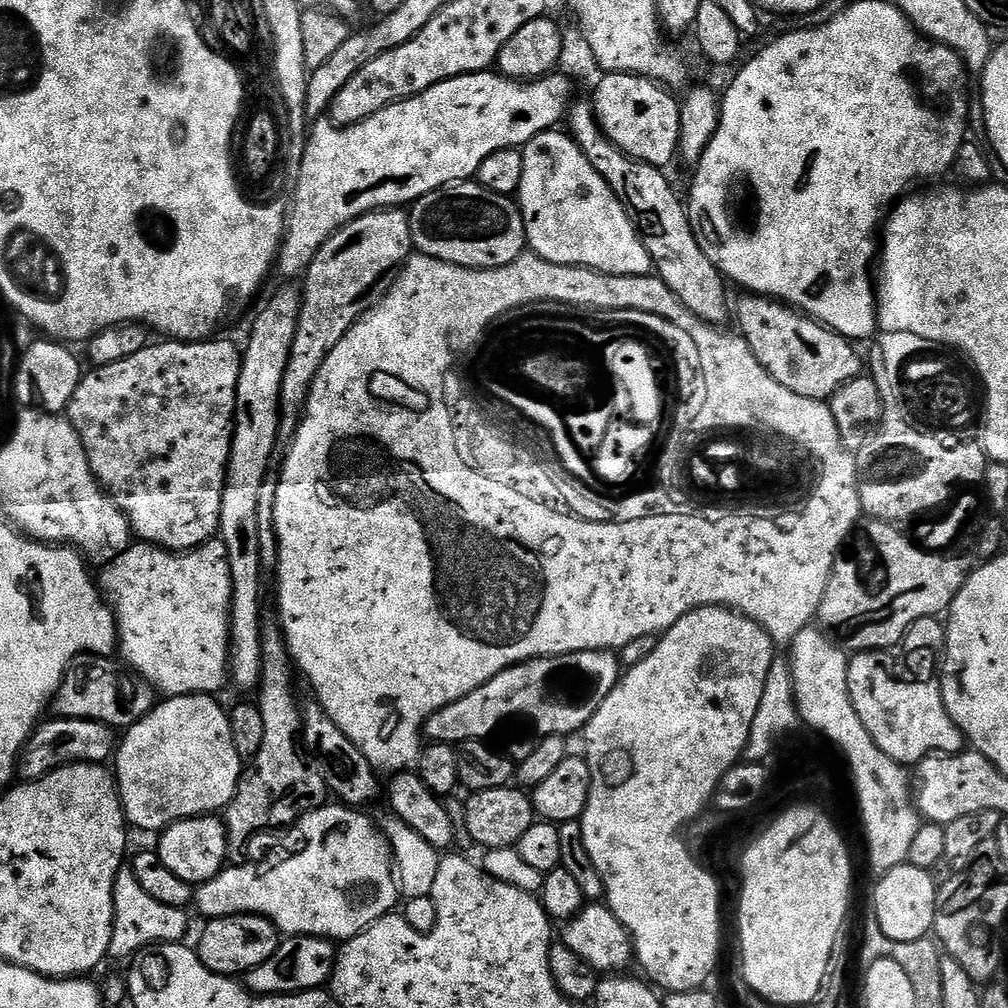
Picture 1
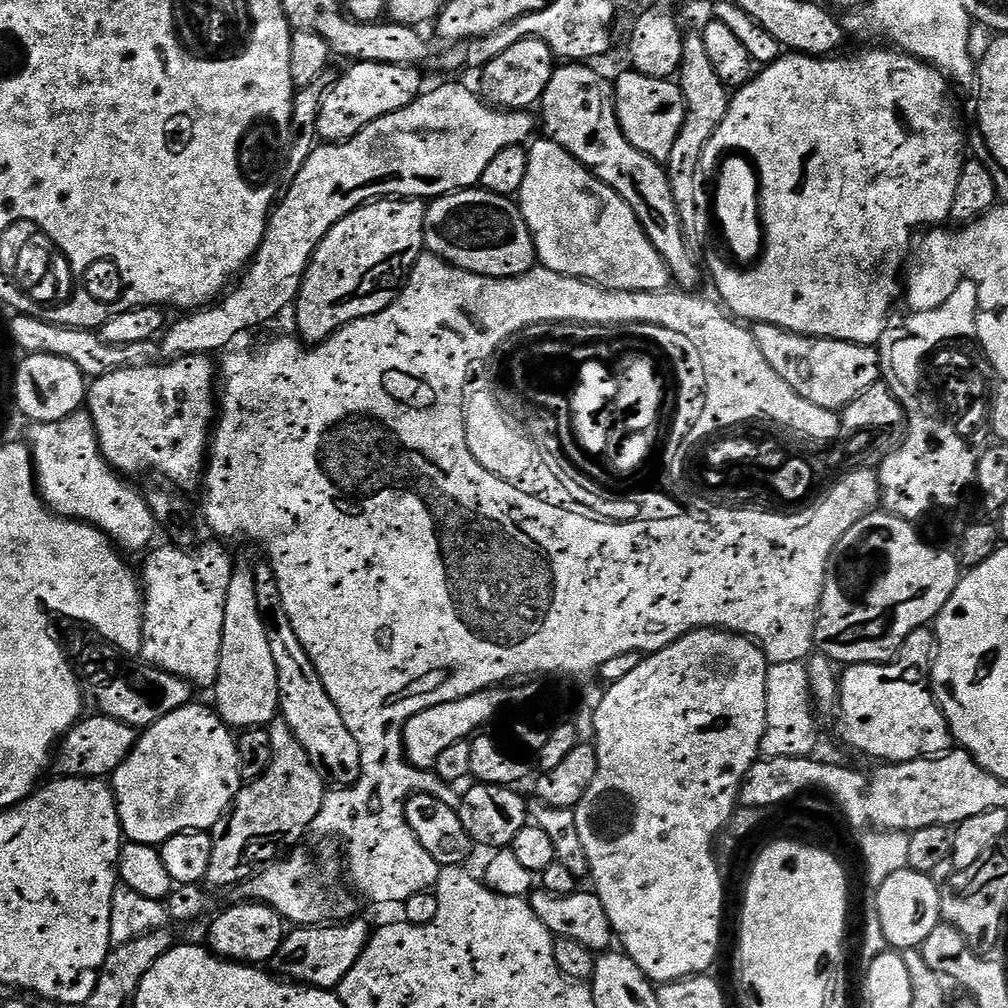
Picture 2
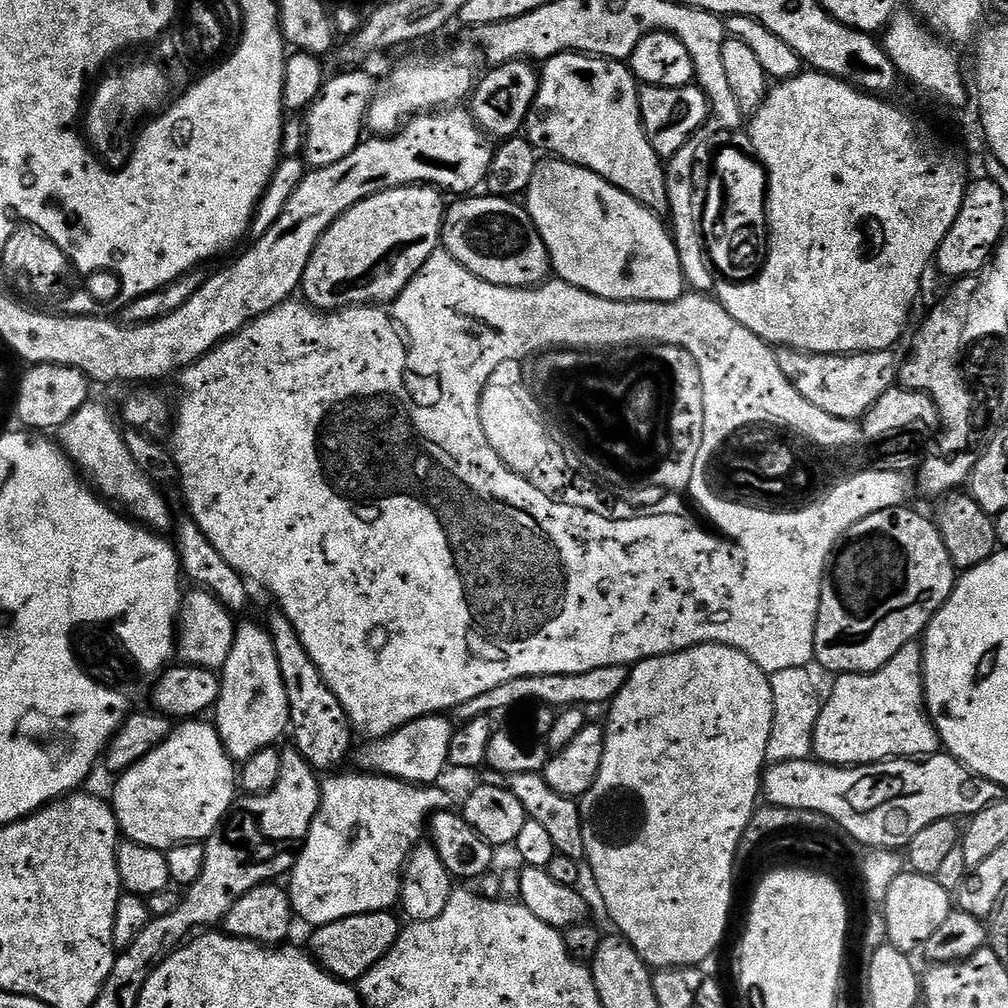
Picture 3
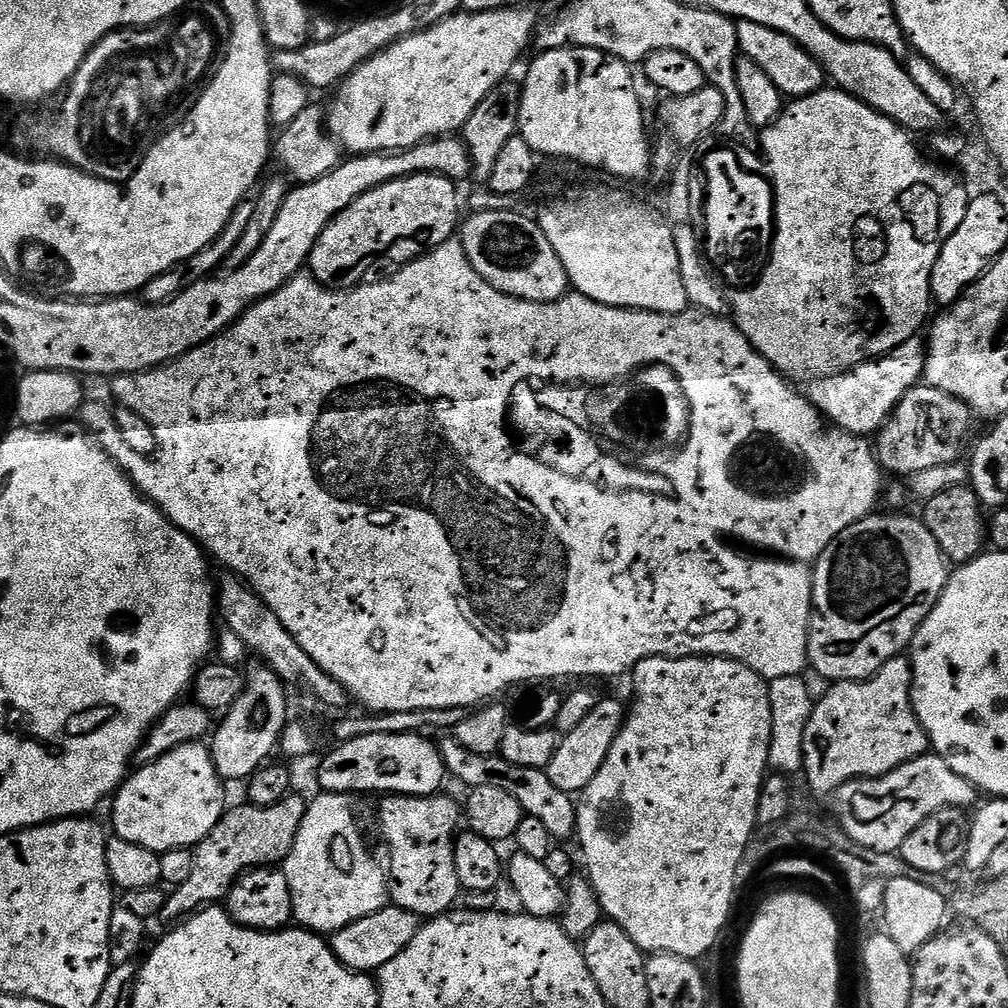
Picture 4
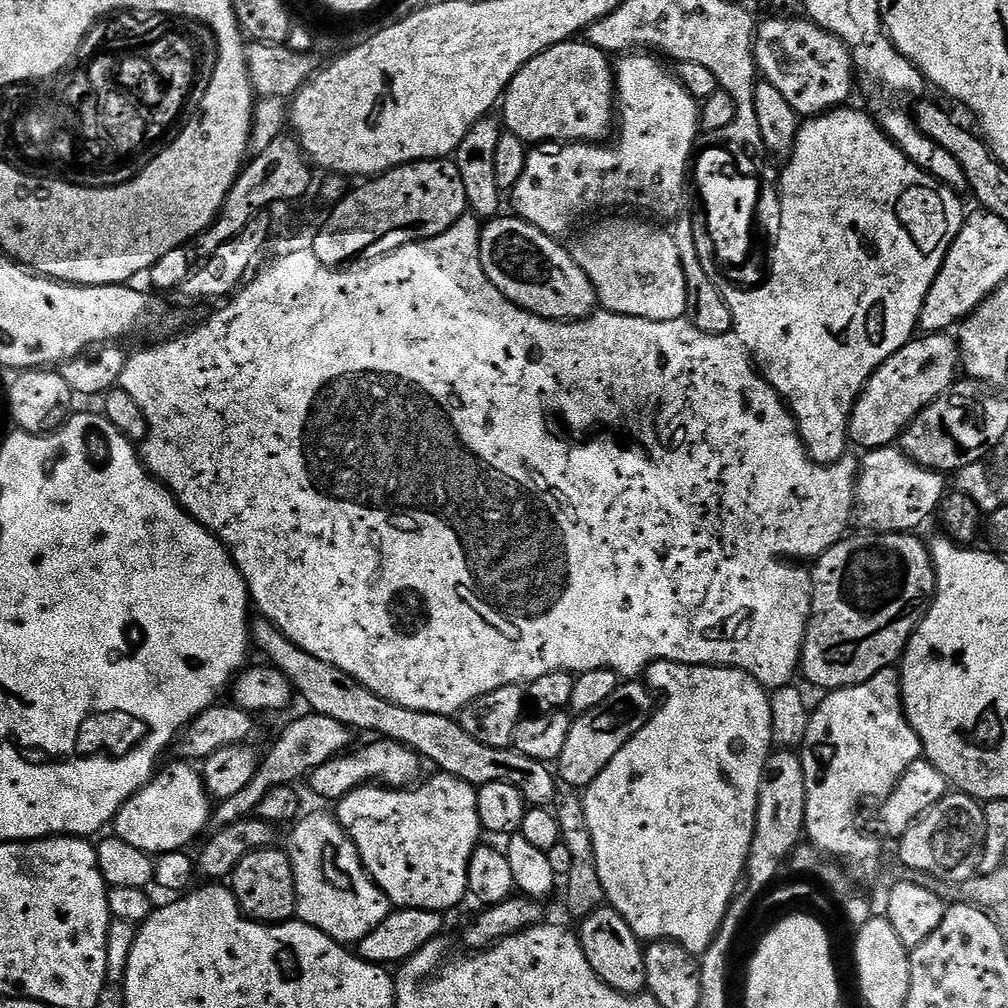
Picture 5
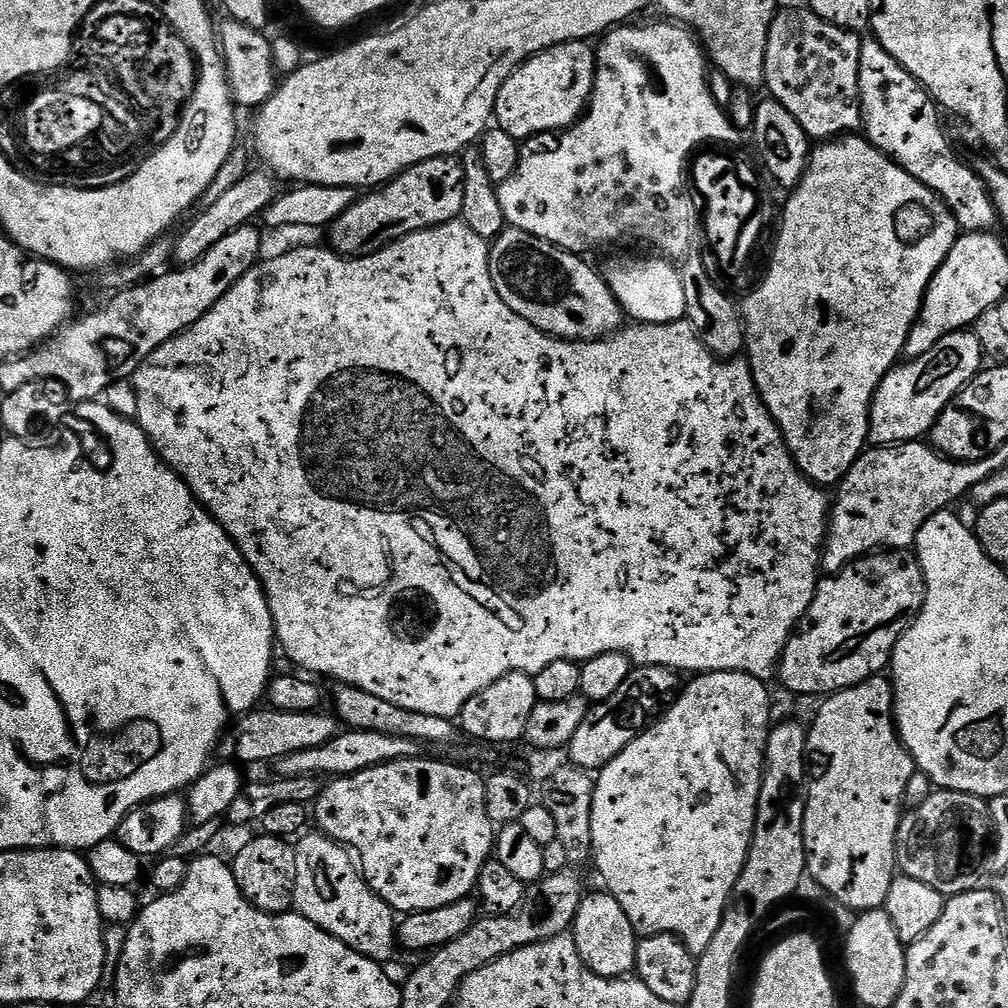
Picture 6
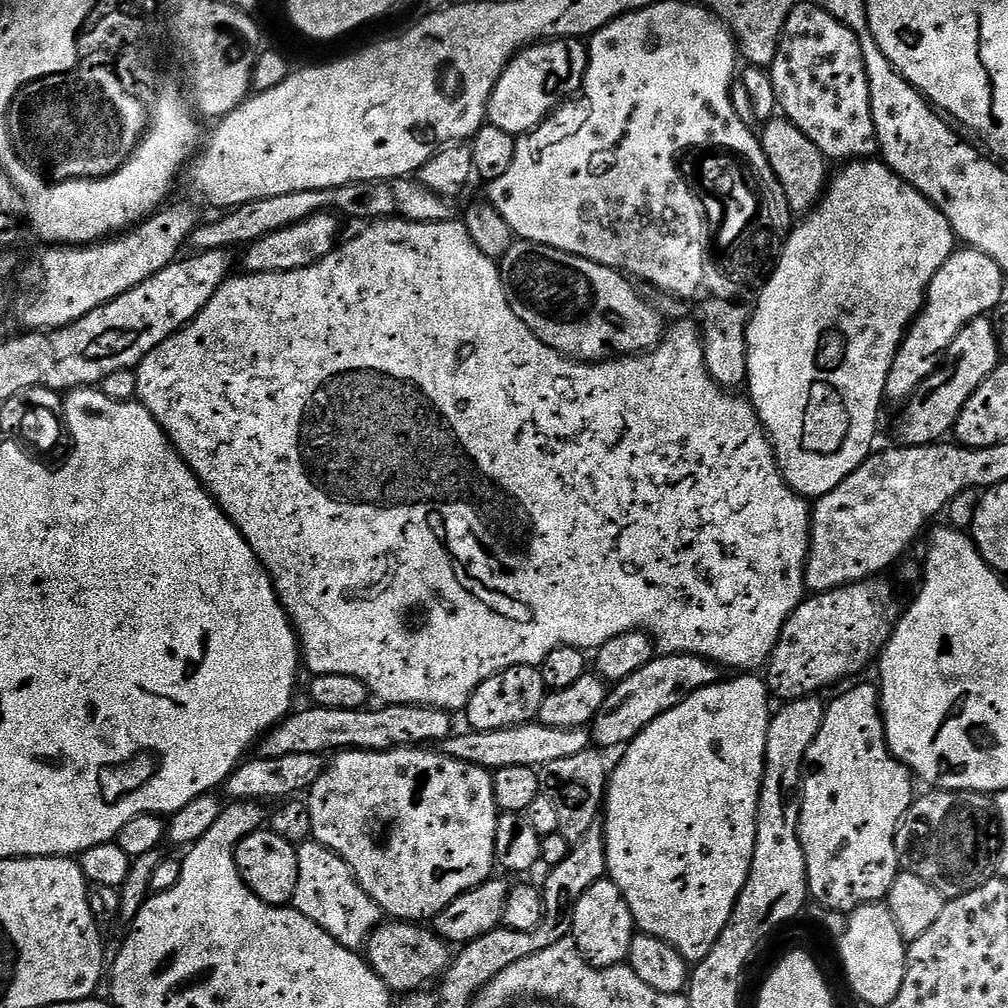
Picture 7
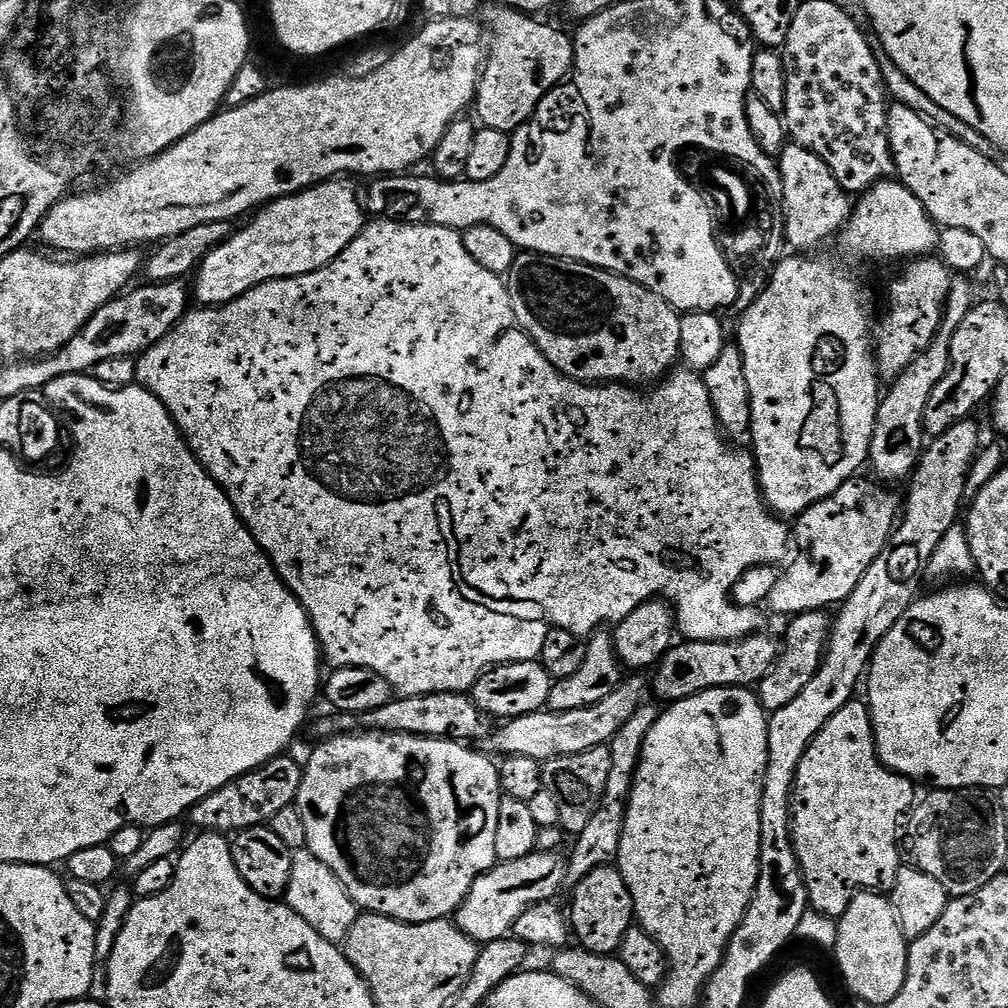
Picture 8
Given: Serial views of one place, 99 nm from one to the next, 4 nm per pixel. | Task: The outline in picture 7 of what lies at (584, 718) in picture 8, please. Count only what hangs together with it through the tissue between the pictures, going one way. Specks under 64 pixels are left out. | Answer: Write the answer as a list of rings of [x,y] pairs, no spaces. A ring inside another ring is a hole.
[[[539,722],[523,724],[522,726],[510,726],[510,730],[463,731],[457,731],[455,734],[439,741],[439,751],[458,762],[466,762],[470,766],[486,768],[491,772],[502,769],[505,766],[539,768],[561,758],[570,758],[571,755],[587,751],[590,746],[588,728],[558,730],[554,726],[546,726]]]

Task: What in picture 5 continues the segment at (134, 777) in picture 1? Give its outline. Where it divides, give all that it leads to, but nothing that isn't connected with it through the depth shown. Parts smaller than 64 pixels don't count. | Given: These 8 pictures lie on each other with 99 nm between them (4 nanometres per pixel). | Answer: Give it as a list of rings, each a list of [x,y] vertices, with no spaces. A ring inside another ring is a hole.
[[[172,762],[169,768],[161,767],[144,788],[120,807],[114,821],[115,835],[121,836],[130,846],[149,854],[179,852],[210,824],[213,805],[204,789],[204,778],[191,763]]]

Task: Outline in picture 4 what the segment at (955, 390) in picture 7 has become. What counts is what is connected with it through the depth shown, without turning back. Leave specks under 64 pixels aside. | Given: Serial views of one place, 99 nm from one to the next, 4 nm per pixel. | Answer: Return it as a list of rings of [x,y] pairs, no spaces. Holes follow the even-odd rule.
[[[914,335],[887,356],[868,360],[847,372],[817,376],[815,380],[807,381],[806,395],[821,416],[831,421],[839,431],[849,432],[851,436],[875,437],[896,409],[896,404],[902,402],[911,388],[923,381],[925,355],[925,341]]]

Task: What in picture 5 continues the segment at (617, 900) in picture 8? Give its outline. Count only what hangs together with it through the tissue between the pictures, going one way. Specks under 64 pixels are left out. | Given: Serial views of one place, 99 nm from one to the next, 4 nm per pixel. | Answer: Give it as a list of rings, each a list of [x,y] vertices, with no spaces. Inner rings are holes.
[[[611,906],[600,908],[594,914],[590,914],[578,924],[580,945],[586,954],[586,962],[614,990],[618,990],[624,996],[635,996],[647,989],[646,962],[644,961],[645,945],[626,926],[626,918],[618,914]]]

